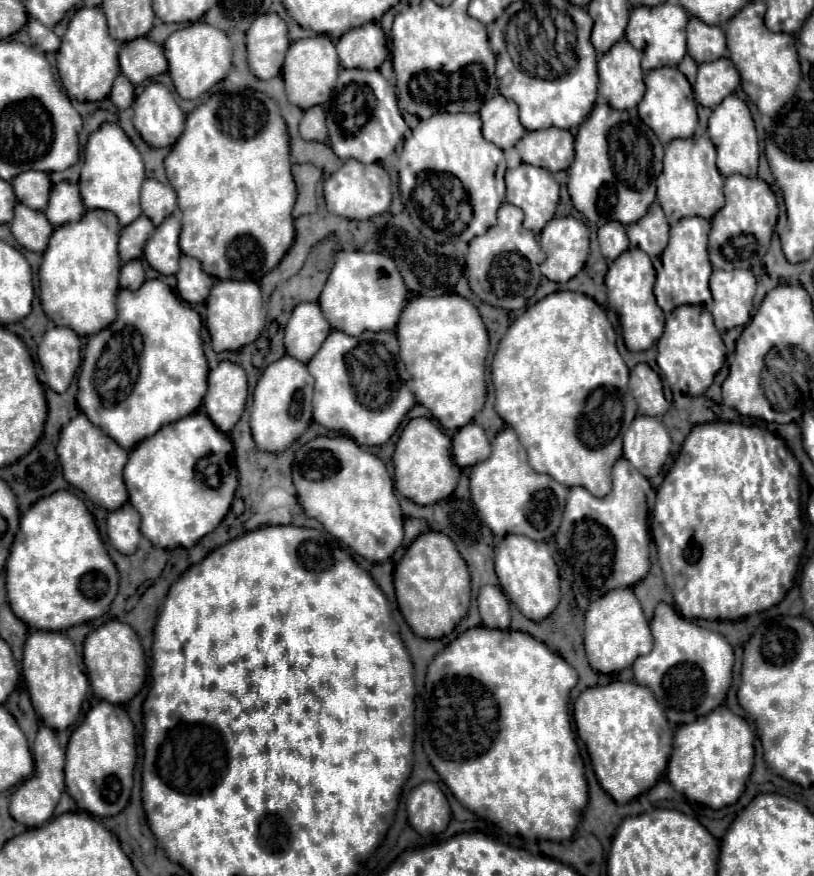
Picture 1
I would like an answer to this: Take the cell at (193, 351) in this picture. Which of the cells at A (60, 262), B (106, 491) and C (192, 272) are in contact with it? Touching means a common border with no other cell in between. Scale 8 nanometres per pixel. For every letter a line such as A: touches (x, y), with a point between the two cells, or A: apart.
A: touches (115, 303)
B: touches (107, 434)
C: touches (183, 299)

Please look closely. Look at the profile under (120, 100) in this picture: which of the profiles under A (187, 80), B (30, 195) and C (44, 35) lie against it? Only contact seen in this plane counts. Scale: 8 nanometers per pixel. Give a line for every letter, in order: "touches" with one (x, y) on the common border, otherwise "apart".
A: apart
B: apart
C: apart

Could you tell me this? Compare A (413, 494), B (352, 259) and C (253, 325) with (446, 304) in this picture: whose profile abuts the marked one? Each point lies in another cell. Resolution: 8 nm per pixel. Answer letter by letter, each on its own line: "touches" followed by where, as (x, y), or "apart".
A: touches (440, 426)
B: touches (401, 313)
C: apart

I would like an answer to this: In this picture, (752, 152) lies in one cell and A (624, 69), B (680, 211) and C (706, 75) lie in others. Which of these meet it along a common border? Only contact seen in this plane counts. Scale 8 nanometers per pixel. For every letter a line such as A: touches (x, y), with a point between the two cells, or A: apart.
A: apart
B: touches (715, 157)
C: touches (722, 100)

